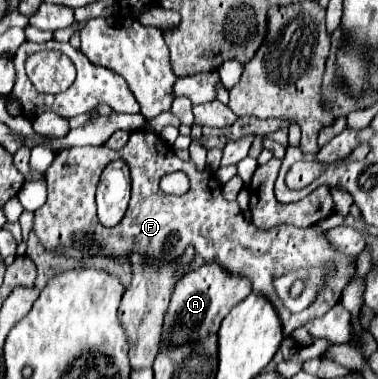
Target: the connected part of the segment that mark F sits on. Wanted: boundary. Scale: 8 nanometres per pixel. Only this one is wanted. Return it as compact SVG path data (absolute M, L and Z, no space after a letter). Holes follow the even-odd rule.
M132 131L128 143L114 151L114 149L104 149L104 147L70 147L70 149L60 149L56 151L56 159L52 163L52 167L46 171L46 181L48 181L48 201L34 211L34 235L40 239L40 243L48 249L48 251L56 251L62 253L66 257L74 257L74 259L82 259L84 255L106 255L106 257L130 257L130 253L146 253L150 251L152 257L158 257L158 261L170 261L170 257L178 257L182 259L182 253L186 251L188 245L192 245L196 249L196 257L190 263L190 269L196 269L204 263L216 261L222 269L226 269L232 275L240 275L240 277L248 277L252 281L252 291L258 295L264 295L276 309L280 321L282 321L282 329L284 335L290 335L294 329L298 329L300 325L306 325L308 321L322 317L324 313L328 313L340 299L342 289L346 287L348 279L350 279L350 263L354 261L354 257L344 257L342 253L334 251L328 241L324 239L324 233L320 229L308 227L308 229L298 229L294 225L280 225L274 227L270 231L260 231L254 225L250 225L238 203L230 203L222 197L220 193L220 183L216 181L216 177L212 175L210 169L206 171L196 171L192 161L182 161L180 157L176 157L176 153L172 151L170 145L166 145L166 141L152 133L152 131ZM122 157L128 161L130 165L130 173L132 173L132 199L128 205L126 215L122 217L122 221L116 227L104 227L102 223L98 223L98 215L96 215L96 201L94 201L94 191L102 173L102 163L108 163L112 159ZM170 171L184 171L190 179L190 189L184 195L168 195L164 191L158 189L158 181L164 173ZM298 267L332 267L330 273L326 273L324 277L324 285L320 287L316 301L304 309L302 313L290 313L284 309L284 305L280 303L280 299L276 297L274 289L272 289L272 277L276 275L284 275L286 271L296 271Z

